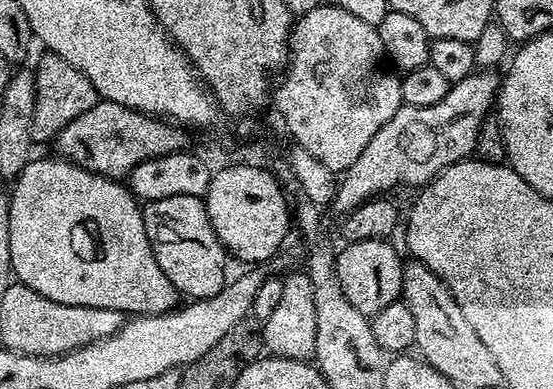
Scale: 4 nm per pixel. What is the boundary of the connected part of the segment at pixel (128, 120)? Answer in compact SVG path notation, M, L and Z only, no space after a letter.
M100 100L89 112L81 112L77 120L69 120L53 139L54 153L64 162L85 168L106 178L123 180L137 164L150 158L186 151L188 131L166 118L157 118L125 104Z

